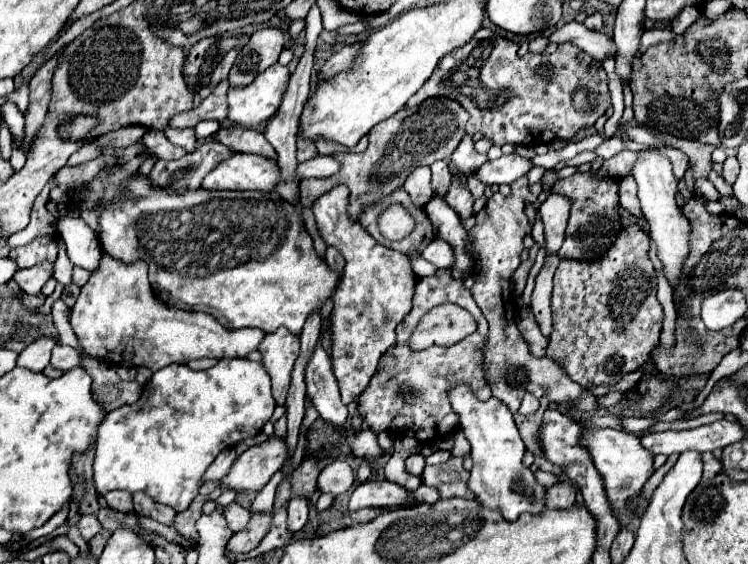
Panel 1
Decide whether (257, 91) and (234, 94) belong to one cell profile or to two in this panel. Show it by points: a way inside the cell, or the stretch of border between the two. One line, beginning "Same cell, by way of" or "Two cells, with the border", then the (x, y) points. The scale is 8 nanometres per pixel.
Same cell, by way of (245, 95)

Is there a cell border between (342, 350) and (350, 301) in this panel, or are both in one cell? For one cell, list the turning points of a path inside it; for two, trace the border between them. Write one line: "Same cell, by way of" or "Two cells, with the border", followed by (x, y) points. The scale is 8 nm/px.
Same cell, by way of (338, 306)

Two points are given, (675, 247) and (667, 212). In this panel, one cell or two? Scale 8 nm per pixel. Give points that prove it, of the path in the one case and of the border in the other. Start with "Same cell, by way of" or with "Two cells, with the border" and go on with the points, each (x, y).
Same cell, by way of (663, 232)

